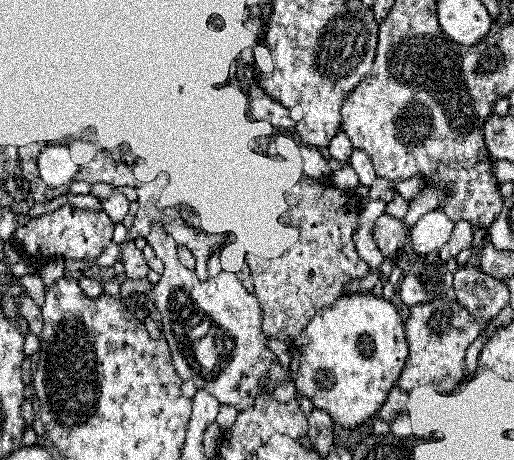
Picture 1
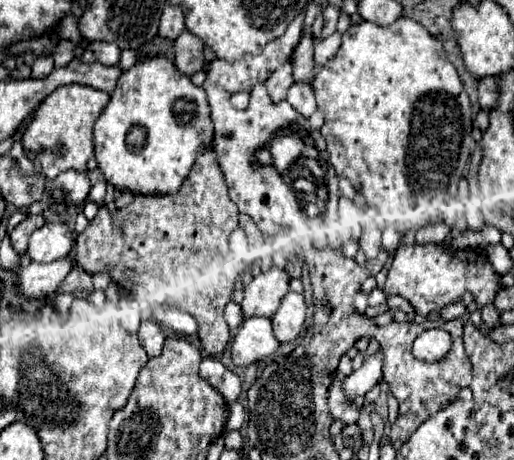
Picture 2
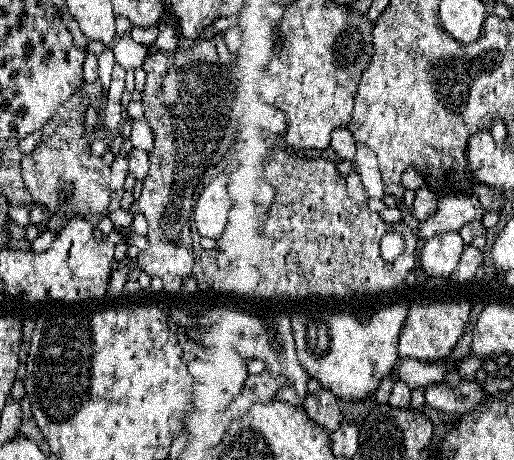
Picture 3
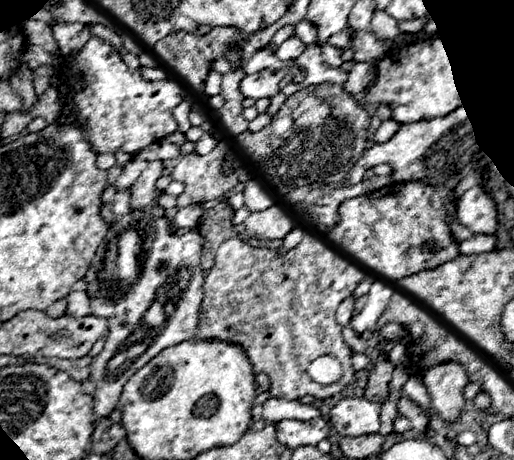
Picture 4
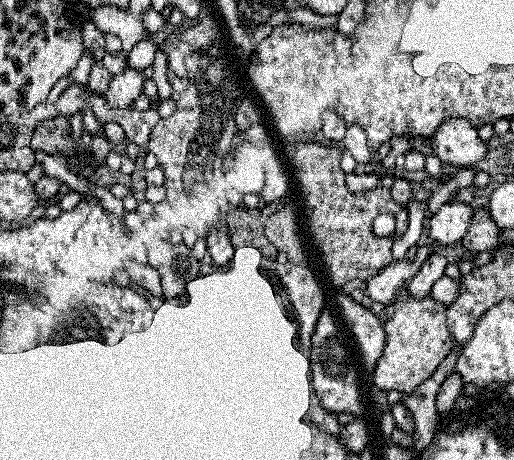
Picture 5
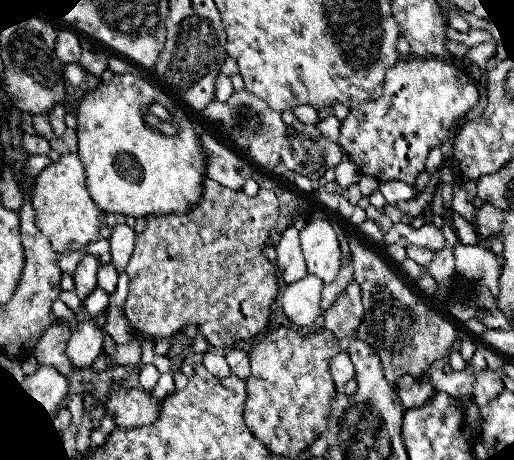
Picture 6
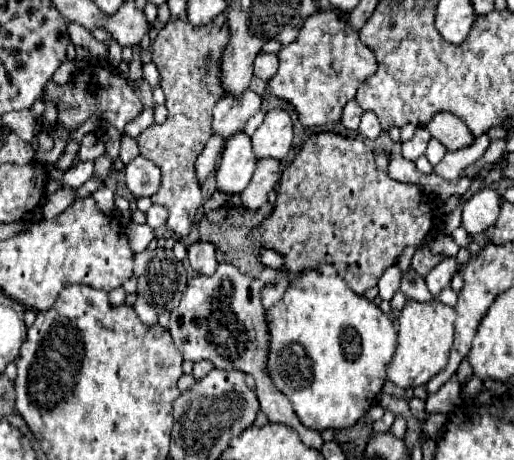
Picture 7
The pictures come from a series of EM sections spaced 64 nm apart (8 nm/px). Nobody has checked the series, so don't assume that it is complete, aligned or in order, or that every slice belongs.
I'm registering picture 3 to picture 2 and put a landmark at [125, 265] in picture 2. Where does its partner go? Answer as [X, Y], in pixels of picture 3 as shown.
[359, 237]

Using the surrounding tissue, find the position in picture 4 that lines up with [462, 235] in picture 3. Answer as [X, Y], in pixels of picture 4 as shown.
[377, 417]

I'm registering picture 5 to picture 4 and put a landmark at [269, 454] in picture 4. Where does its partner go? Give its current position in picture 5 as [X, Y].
[421, 318]

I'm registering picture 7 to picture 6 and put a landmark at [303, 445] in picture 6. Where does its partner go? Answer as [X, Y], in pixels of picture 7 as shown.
[334, 19]

